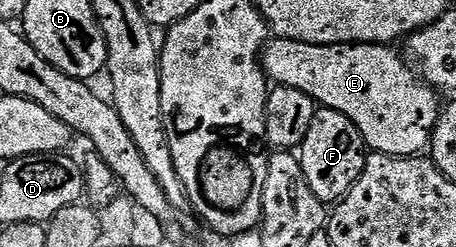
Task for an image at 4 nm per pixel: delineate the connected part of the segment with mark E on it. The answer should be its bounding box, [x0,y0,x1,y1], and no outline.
[261,37,440,157]

